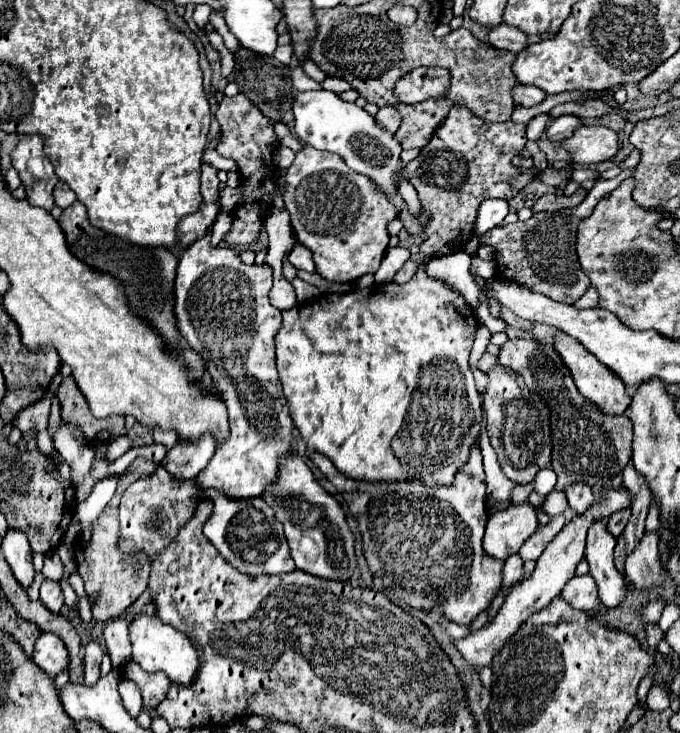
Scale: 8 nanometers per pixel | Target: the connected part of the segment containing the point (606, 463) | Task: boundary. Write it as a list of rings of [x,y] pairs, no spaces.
[[[510,339],[502,345],[498,363],[516,371],[524,379],[526,387],[542,395],[550,407],[552,469],[558,475],[556,491],[564,491],[564,487],[580,481],[590,487],[604,485],[606,477],[614,477],[624,469],[632,457],[632,421],[626,415],[598,413],[598,407],[578,393],[570,371],[564,367],[552,345],[542,341]]]

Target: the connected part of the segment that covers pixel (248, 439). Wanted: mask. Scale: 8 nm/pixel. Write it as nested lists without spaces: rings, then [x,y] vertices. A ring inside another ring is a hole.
[[[210,233],[202,241],[192,243],[192,247],[184,249],[180,255],[176,277],[176,317],[180,319],[180,331],[184,331],[184,339],[200,351],[204,363],[208,363],[210,381],[220,383],[230,415],[230,437],[218,445],[208,467],[200,471],[196,481],[200,489],[216,487],[220,493],[228,493],[234,499],[256,497],[264,491],[264,487],[268,487],[268,483],[274,483],[278,457],[286,455],[294,441],[294,423],[290,419],[274,363],[274,335],[280,329],[282,317],[280,311],[268,303],[270,289],[272,269],[268,265],[244,265],[232,249],[210,247]]]

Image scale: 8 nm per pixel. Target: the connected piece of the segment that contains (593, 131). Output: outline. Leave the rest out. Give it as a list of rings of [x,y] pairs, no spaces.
[[[582,125],[574,131],[572,139],[566,139],[562,143],[572,155],[572,161],[580,165],[610,161],[618,153],[616,131],[602,125]]]

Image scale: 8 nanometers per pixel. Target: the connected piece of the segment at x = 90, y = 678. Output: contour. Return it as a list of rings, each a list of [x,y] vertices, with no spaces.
[[[88,643],[84,649],[84,683],[94,685],[100,679],[100,661],[102,661],[102,649],[98,643]]]

